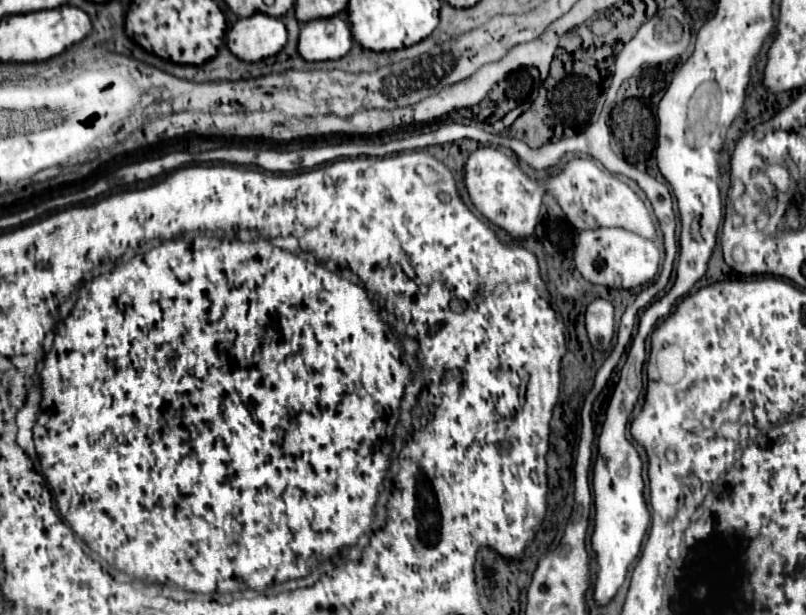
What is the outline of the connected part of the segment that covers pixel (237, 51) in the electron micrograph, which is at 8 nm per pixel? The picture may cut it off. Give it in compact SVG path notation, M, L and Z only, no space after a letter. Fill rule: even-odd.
M265 13L239 19L227 33L227 47L241 61L261 61L277 55L287 43L285 25Z

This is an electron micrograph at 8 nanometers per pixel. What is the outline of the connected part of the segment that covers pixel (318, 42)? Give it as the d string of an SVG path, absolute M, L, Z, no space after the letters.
M335 15L329 19L315 19L301 25L299 55L305 61L341 59L353 45L353 35L347 19Z

